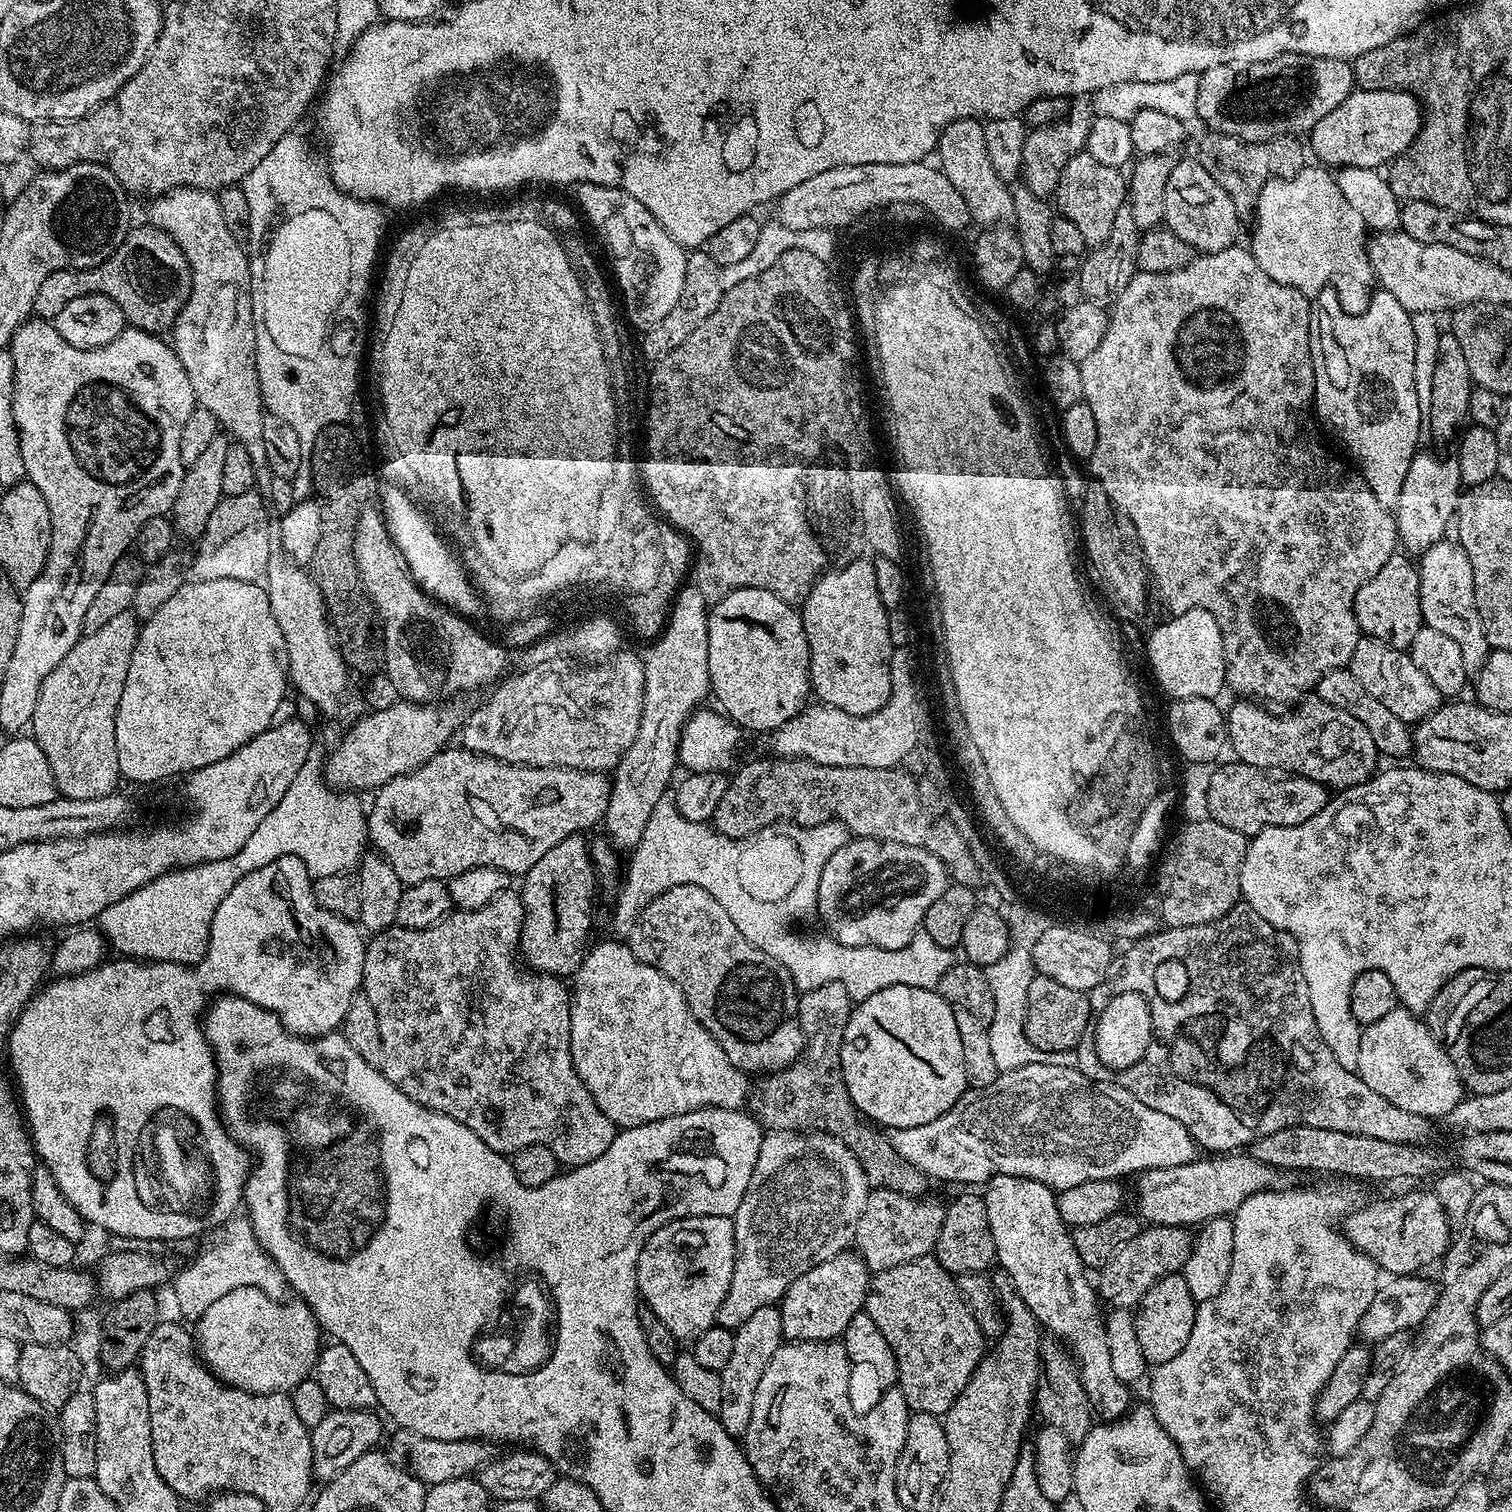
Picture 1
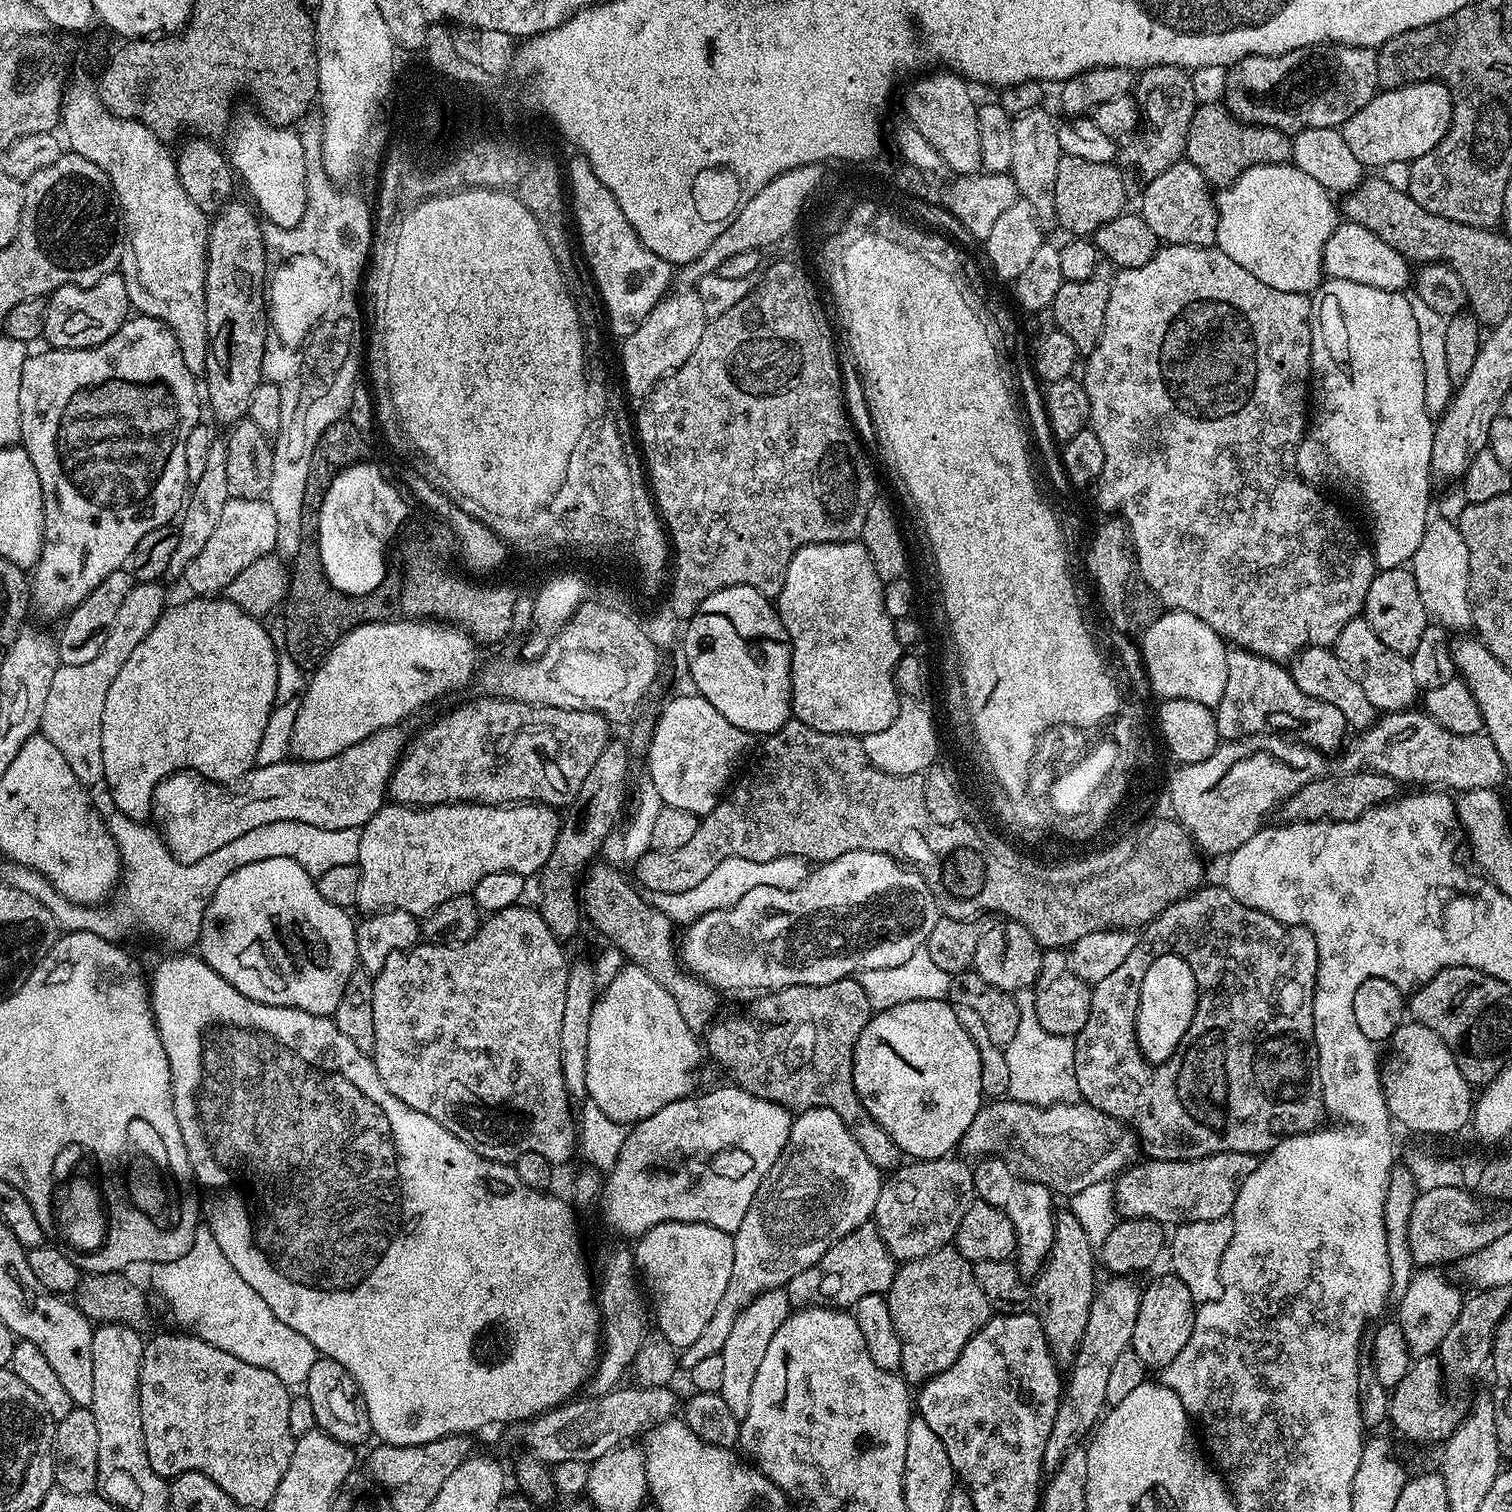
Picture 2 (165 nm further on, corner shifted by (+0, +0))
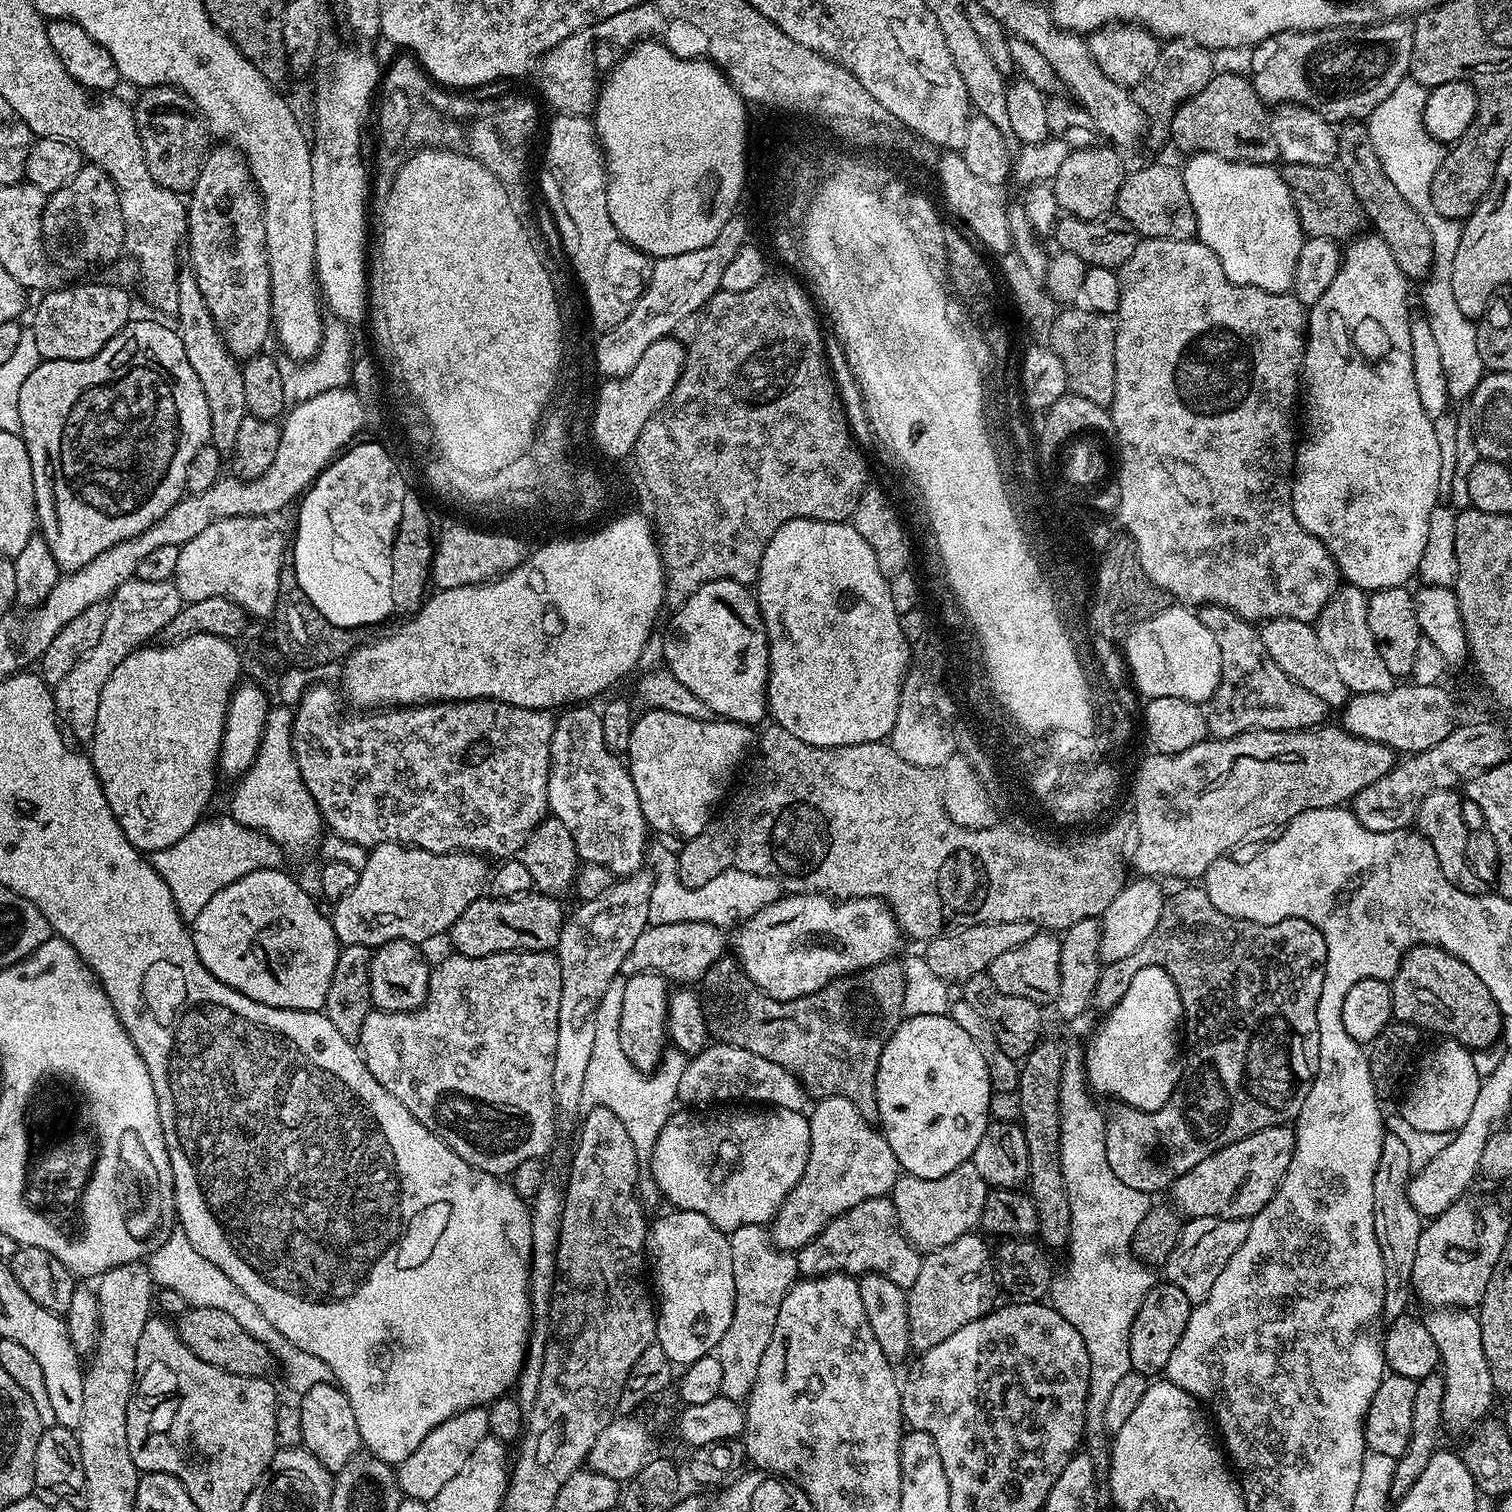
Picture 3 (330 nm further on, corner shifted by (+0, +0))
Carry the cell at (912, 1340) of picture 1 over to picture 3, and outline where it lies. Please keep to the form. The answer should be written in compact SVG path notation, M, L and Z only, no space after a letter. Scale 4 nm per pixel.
M967 1232L962 1238L954 1238L950 1246L927 1253L922 1259L922 1270L908 1293L908 1317L910 1318L910 1342L917 1353L946 1342L950 1334L962 1330L970 1322L982 1318L997 1307L998 1277L994 1252L983 1235Z

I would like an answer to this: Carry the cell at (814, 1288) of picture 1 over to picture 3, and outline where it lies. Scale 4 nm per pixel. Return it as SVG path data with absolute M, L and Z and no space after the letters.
M888 1196L858 1202L838 1218L829 1222L820 1233L796 1253L796 1270L801 1277L829 1276L835 1272L861 1277L866 1272L891 1276L894 1286L907 1290L922 1270L922 1253L902 1234L896 1211Z

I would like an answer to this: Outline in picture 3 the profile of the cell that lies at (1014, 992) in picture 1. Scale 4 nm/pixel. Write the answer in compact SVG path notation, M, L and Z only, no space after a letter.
M1069 1047L1060 1083L1060 1161L1070 1198L1070 1238L1066 1249L1069 1260L1068 1269L1052 1281L1050 1303L1082 1334L1086 1354L1090 1354L1090 1390L1086 1394L1082 1448L1090 1462L1094 1462L1097 1481L1104 1482L1112 1465L1106 1405L1115 1384L1132 1371L1130 1330L1154 1283L1153 1269L1132 1255L1132 1239L1138 1222L1146 1218L1154 1200L1149 1193L1126 1186L1110 1170L1110 1162L1106 1162L1106 1116L1095 1102L1084 1077L1081 1049Z

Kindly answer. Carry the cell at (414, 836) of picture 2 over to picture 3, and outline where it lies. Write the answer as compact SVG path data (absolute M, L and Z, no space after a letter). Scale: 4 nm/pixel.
M389 842L386 844L377 844L375 848L368 853L368 861L366 866L360 869L360 877L358 878L358 886L354 886L354 890L350 890L350 894L346 894L341 900L335 901L333 912L330 912L332 921L332 929L337 940L341 945L349 944L350 946L366 946L373 950L380 945L390 942L391 940L408 940L412 944L423 945L424 940L432 940L435 936L447 933L454 926L454 922L458 922L458 918L462 914L462 910L466 910L466 906L470 906L470 902L481 899L482 893L485 891L486 885L490 879L489 861L483 855L474 852L431 852L430 850L422 850L414 848L406 844L398 844Z

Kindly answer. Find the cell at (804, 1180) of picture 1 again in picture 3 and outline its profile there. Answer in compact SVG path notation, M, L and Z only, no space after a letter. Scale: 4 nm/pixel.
M825 1096L817 1104L808 1116L810 1158L806 1170L794 1190L786 1194L770 1225L773 1242L785 1250L806 1246L831 1220L858 1206L858 1202L888 1196L902 1174L884 1133L854 1110L854 1102L841 1096Z

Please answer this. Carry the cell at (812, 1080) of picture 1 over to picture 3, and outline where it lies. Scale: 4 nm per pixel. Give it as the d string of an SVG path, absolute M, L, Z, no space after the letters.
M721 958L712 963L710 970L706 970L702 987L704 1021L709 1033L719 1043L738 1046L742 1050L750 1050L750 1054L770 1058L770 1062L778 1062L782 1070L794 1074L794 1078L800 1081L809 1097L841 1096L854 1102L854 1110L858 1110L862 1118L879 1121L876 1071L882 1058L882 1050L902 1019L906 998L903 963L895 959L883 960L881 964L864 968L860 972L839 976L814 994L806 994L793 1000L775 1000L753 985L752 979L744 973L735 959Z

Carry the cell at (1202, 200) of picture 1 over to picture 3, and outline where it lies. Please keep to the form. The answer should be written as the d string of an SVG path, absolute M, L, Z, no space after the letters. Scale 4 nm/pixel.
M1148 164L1137 172L1129 171L1118 190L1115 211L1141 237L1150 240L1190 240L1196 236L1196 215L1186 194L1183 171L1172 164Z

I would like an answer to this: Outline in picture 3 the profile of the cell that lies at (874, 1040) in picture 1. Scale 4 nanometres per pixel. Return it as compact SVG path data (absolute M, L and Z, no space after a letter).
M922 1014L901 1019L900 1025L896 1027L894 1034L886 1042L876 1071L876 1097L878 1098L878 1114L880 1115L878 1127L884 1133L890 1150L894 1150L894 1158L898 1158L901 1169L907 1175L918 1178L942 1178L946 1174L950 1174L950 1170L958 1170L958 1166L969 1163L974 1150L978 1150L978 1142L982 1142L982 1134L986 1134L990 1123L988 1107L992 1104L994 1093L986 1066L986 1058L982 1058L982 1050L978 1050L974 1038L970 1038L970 1034L966 1034L966 1030L962 1030L962 1026L958 1026L958 1022L954 1022L951 1015Z

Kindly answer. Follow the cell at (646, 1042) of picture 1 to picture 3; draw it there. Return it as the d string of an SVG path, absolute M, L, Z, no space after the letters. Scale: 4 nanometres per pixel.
M637 972L635 976L627 977L624 981L626 986L622 994L622 1018L620 1019L620 1037L622 1038L622 1050L626 1050L626 1058L638 1066L638 1070L651 1073L659 1065L662 1057L665 1055L666 1037L668 1034L668 998L669 989L666 987L666 981L663 976L657 972Z

